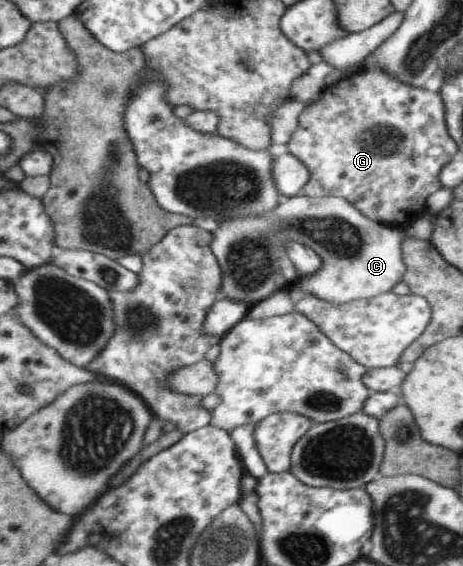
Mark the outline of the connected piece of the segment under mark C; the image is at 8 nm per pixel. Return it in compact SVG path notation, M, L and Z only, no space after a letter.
M303 194L292 197L279 195L278 198L279 204L263 211L261 217L249 214L248 217L223 219L217 222L217 229L210 232L212 253L223 269L219 296L245 301L249 308L277 289L288 288L281 269L281 258L285 256L283 240L296 241L311 248L322 260L320 270L307 279L298 278L289 287L291 292L303 289L305 293L334 303L376 296L391 291L404 276L400 247L403 240L430 241L433 234L435 215L428 211L419 215L407 228L396 230L367 220L351 204L339 198Z

